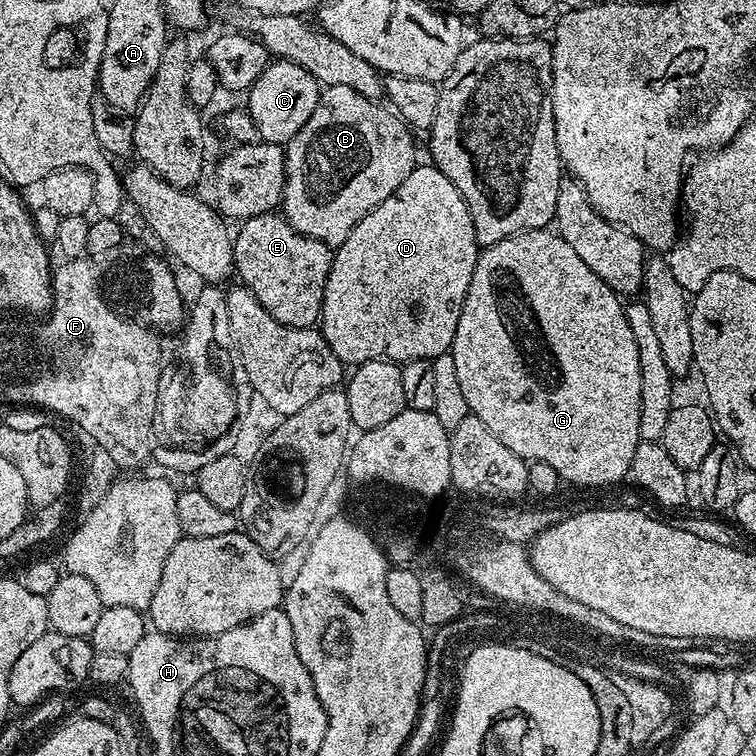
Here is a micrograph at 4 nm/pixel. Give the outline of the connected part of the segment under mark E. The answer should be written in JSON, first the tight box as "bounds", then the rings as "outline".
{"bounds":[232,211,333,328],"outline":[[[275,211],[263,212],[243,221],[235,229],[232,262],[239,283],[252,291],[254,298],[278,322],[291,328],[311,328],[320,319],[324,283],[332,265],[333,249],[310,238]]]}

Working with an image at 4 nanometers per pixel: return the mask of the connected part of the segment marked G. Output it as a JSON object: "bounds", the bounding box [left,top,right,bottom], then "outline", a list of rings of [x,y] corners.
{"bounds":[450,228,642,488],"outline":[[[533,228],[507,236],[497,244],[489,244],[477,255],[474,274],[466,290],[464,305],[458,318],[458,330],[454,330],[454,342],[450,349],[454,366],[458,369],[458,383],[466,397],[466,406],[471,415],[482,418],[486,426],[509,450],[514,450],[526,461],[546,462],[554,466],[561,481],[581,484],[584,488],[600,488],[603,484],[616,484],[627,477],[630,462],[634,462],[634,450],[640,444],[638,418],[642,406],[642,370],[638,370],[638,342],[626,322],[625,305],[621,297],[555,231]]]}

